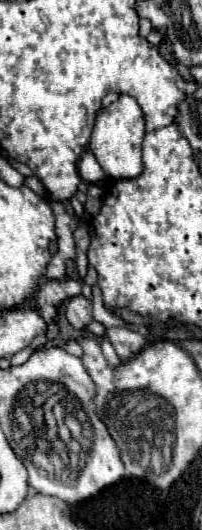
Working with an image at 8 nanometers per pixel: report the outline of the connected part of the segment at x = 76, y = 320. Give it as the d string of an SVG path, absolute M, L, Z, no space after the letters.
M78 294L68 300L68 306L64 304L64 316L74 330L86 330L93 320L92 302L82 294Z

